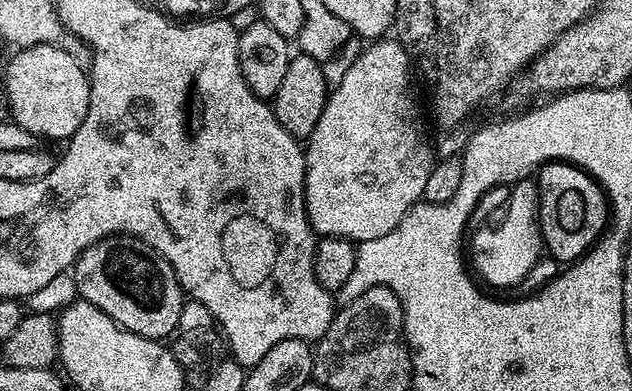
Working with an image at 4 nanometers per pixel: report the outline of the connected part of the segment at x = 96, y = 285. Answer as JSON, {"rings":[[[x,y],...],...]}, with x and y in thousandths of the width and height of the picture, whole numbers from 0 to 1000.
{"rings":[[[176,598],[144,624],[112,683],[130,765],[176,808],[185,834],[228,864],[261,870],[283,829],[290,744],[271,675],[245,634],[206,598]]]}

